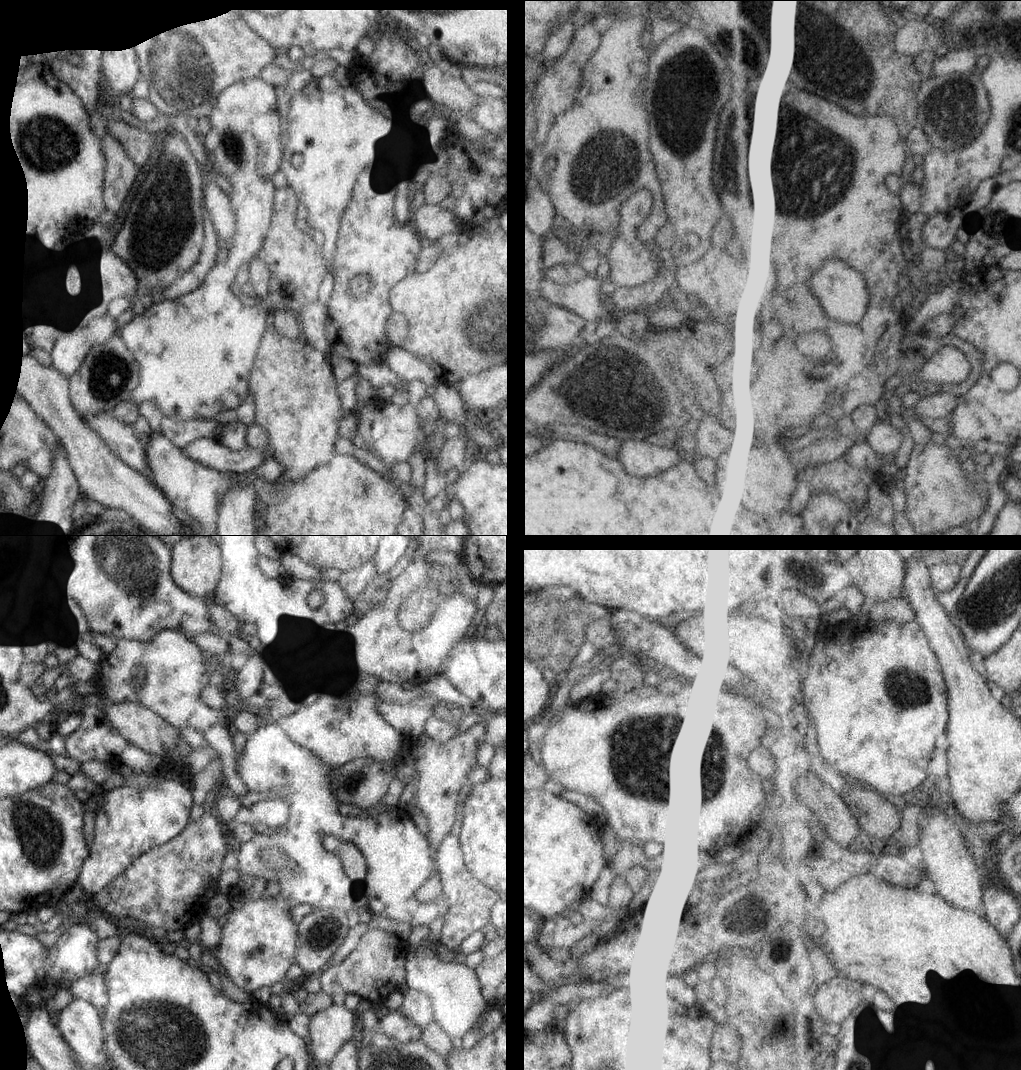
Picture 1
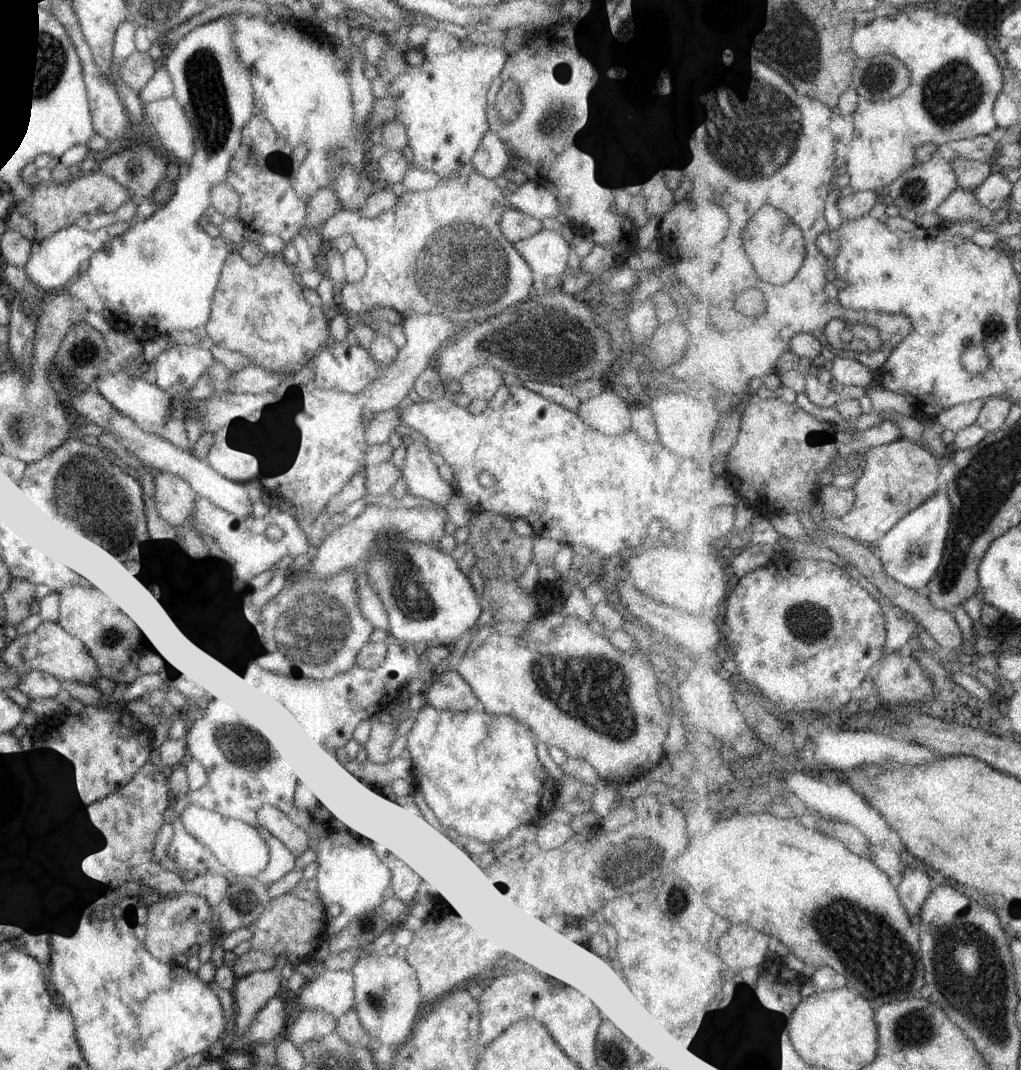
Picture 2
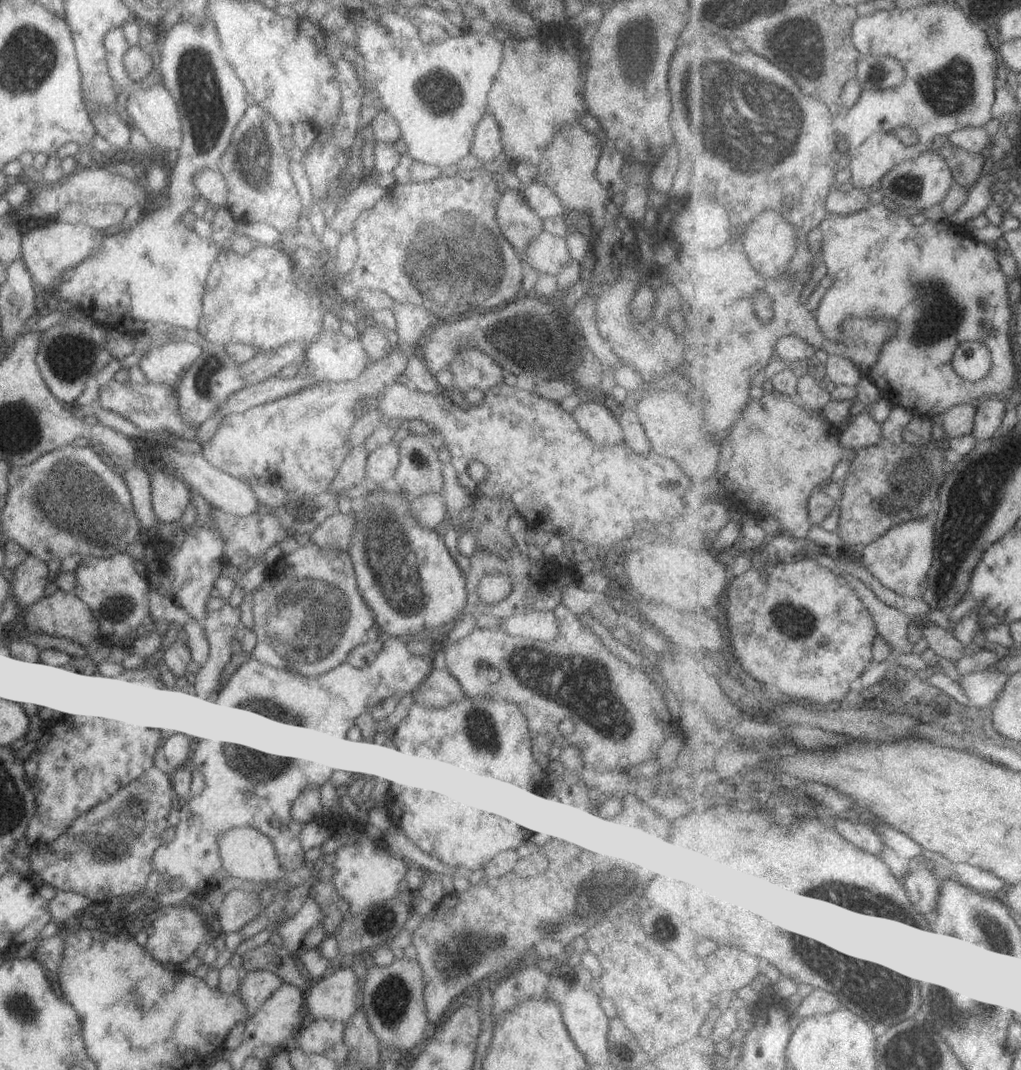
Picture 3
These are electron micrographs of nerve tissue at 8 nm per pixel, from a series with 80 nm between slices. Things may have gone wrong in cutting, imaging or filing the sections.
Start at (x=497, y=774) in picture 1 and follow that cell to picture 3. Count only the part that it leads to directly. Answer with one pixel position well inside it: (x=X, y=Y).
(x=438, y=690)

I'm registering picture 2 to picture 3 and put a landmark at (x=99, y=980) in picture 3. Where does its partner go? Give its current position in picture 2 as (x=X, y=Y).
(x=96, y=973)

